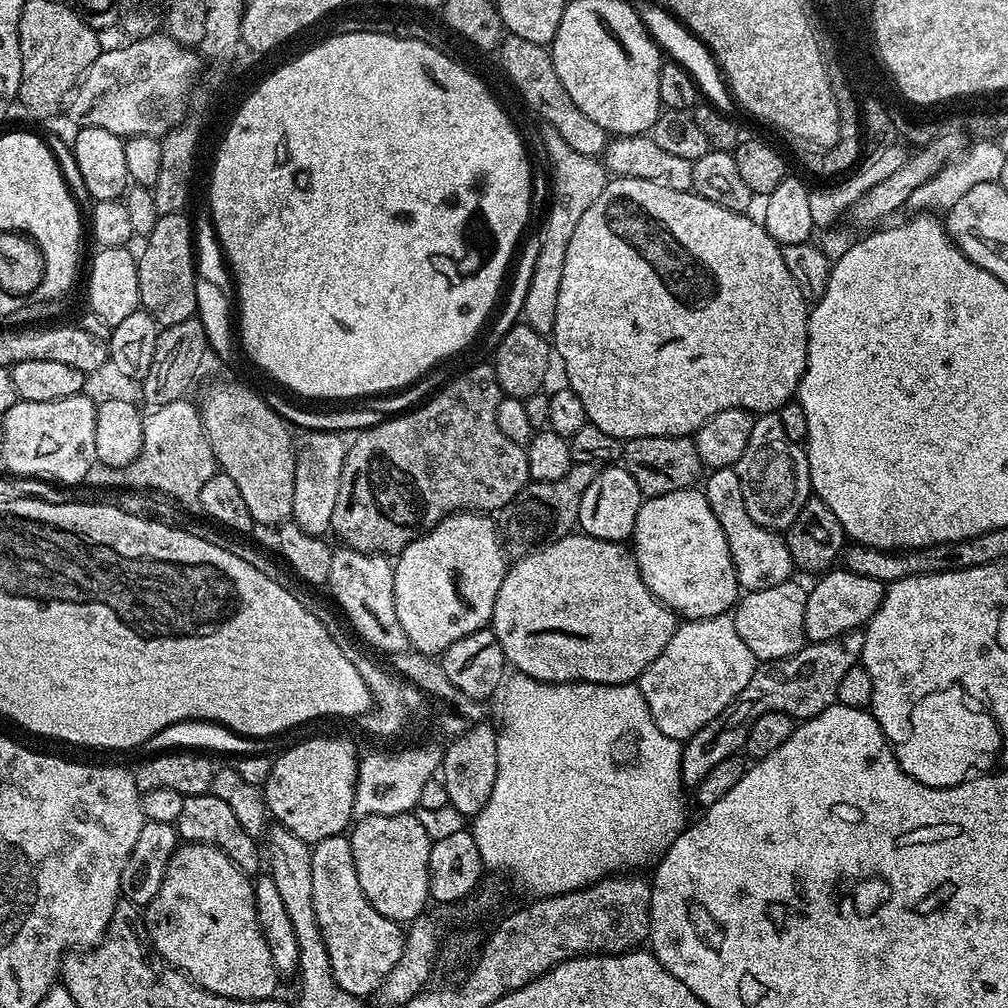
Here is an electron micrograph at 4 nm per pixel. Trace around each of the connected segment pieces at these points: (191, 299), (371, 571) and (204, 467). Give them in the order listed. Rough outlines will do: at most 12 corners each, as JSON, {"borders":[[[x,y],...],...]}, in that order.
{"borders":[[[157,215],[138,252],[140,308],[195,317],[194,224]],[[333,551],[326,585],[369,649],[410,648],[387,555]],[[188,398],[144,416],[133,489],[195,505],[216,455]]]}

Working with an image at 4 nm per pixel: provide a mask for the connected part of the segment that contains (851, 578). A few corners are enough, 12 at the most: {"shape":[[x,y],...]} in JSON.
{"shape":[[847,570],[808,588],[806,637],[863,629],[885,585]]}

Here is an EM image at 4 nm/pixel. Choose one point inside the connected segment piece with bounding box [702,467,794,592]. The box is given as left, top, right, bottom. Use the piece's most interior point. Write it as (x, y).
(761, 557)

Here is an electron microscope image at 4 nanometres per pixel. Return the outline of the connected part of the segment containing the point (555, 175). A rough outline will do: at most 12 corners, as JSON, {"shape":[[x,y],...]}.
{"shape":[[545,127],[548,208],[522,320],[548,334],[566,246],[610,176]]}

